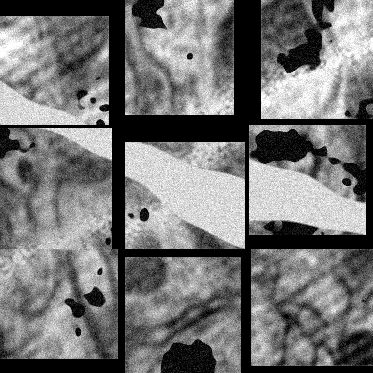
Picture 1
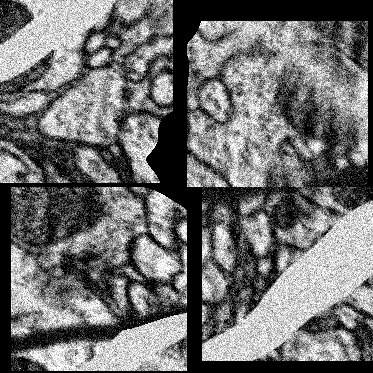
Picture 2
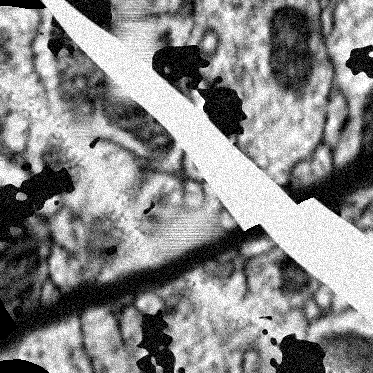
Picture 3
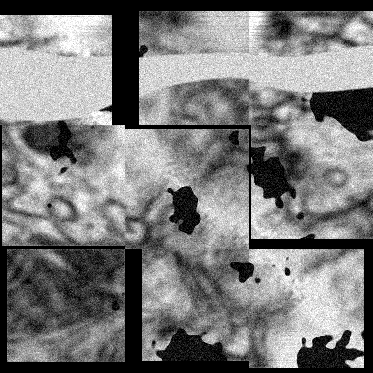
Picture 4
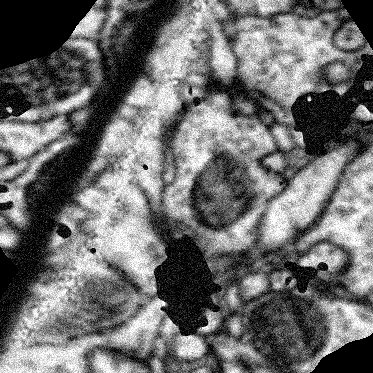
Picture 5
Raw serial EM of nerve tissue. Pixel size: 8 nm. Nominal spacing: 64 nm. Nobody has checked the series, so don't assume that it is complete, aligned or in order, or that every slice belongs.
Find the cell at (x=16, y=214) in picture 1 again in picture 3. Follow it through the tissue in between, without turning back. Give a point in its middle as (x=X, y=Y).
(x=67, y=273)

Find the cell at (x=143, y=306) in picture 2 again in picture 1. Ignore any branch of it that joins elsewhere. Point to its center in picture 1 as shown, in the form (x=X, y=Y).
(x=331, y=300)

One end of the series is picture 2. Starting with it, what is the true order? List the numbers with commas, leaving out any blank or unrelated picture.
2, 1, 5, 4, 3

